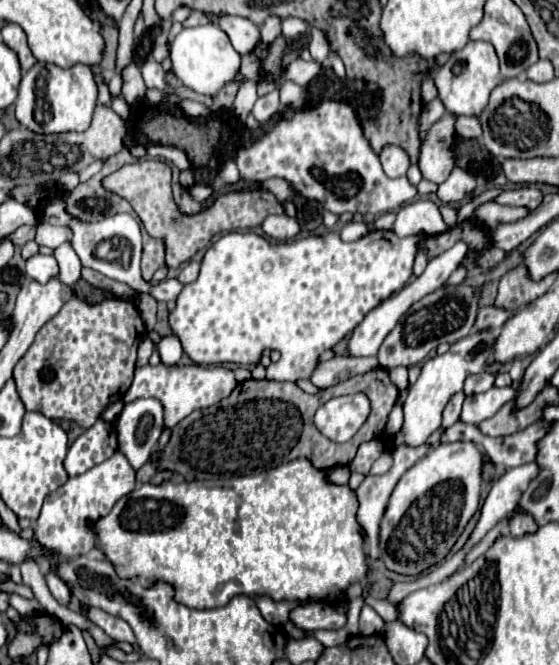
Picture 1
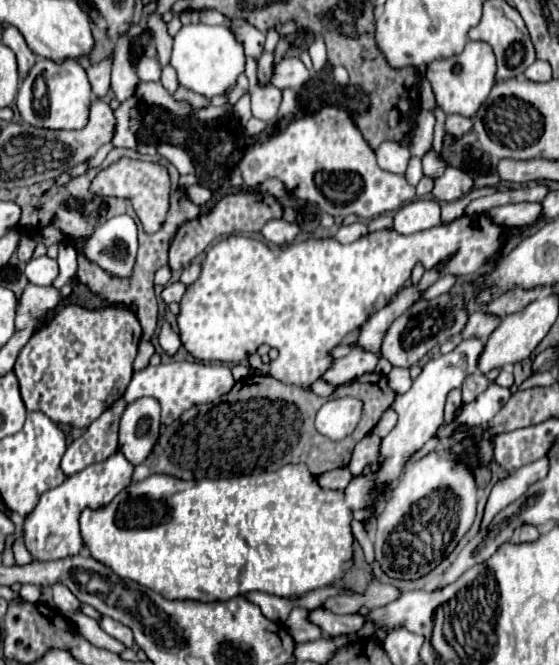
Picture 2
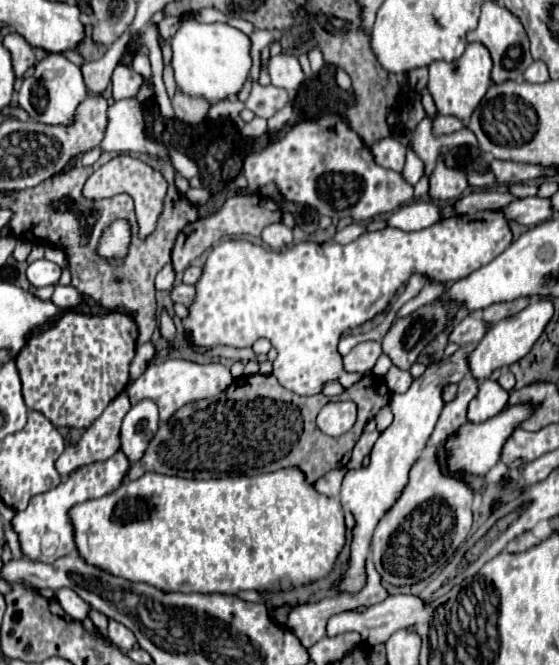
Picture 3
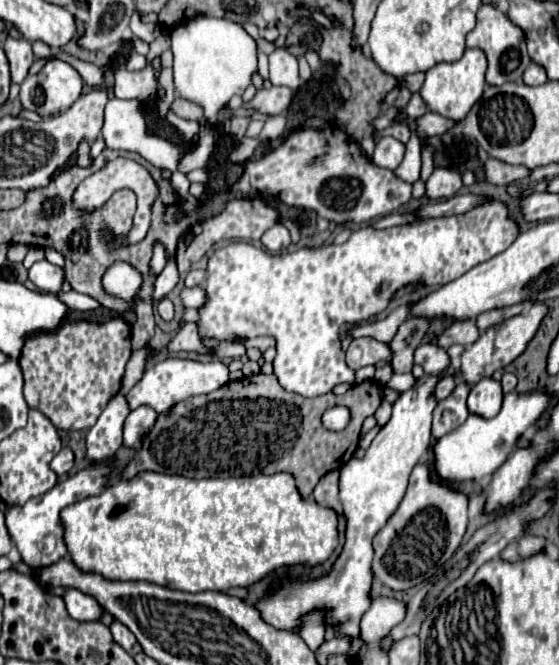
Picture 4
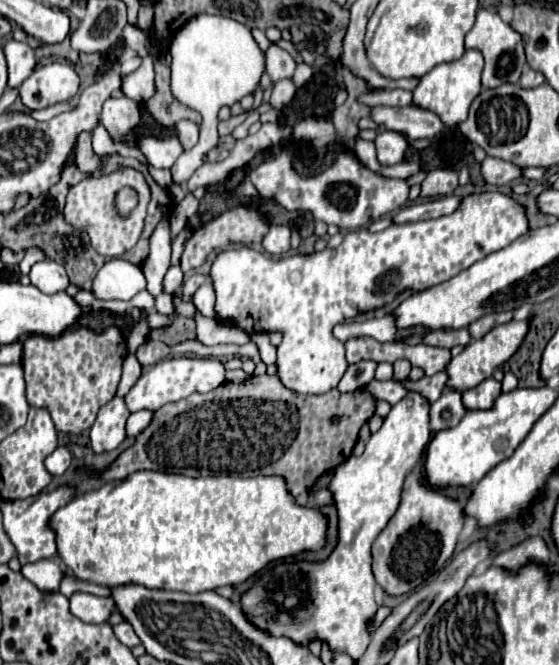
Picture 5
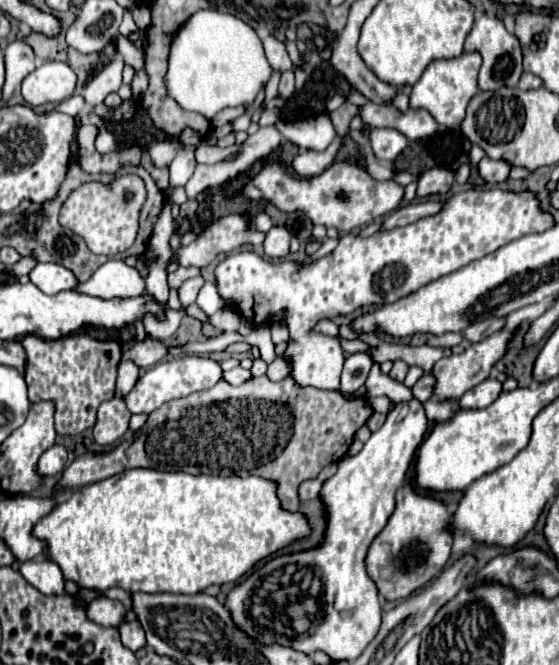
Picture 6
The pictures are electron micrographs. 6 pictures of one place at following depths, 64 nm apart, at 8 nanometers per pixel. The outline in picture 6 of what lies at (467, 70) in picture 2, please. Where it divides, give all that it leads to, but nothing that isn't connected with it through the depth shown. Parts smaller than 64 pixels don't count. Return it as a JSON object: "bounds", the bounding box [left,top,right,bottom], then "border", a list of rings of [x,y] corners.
{"bounds":[410,52,480,128],"border":[[[464,52],[458,58],[452,60],[434,60],[420,80],[414,84],[410,94],[410,106],[412,108],[424,108],[428,110],[436,122],[444,128],[458,128],[464,120],[464,112],[472,96],[478,92],[478,70],[480,70],[480,54],[478,52]]]}

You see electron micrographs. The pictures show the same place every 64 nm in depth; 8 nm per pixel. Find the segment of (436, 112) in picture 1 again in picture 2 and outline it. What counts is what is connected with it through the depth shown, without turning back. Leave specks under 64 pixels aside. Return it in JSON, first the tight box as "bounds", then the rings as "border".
{"bounds":[410,110,434,158],"border":[[[420,110],[412,136],[410,136],[410,154],[422,158],[430,148],[432,148],[432,132],[434,132],[434,112],[430,110]]]}

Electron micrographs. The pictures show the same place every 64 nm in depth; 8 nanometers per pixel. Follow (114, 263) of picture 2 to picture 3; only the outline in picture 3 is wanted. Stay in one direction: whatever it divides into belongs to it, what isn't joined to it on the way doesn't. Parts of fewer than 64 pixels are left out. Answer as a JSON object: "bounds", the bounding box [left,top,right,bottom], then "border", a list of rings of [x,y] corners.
{"bounds":[96,218,132,262],"border":[[[120,218],[114,220],[100,236],[100,244],[96,246],[96,252],[100,258],[116,262],[116,260],[124,260],[128,256],[130,250],[130,238],[132,238],[132,230],[130,230],[130,222]]]}

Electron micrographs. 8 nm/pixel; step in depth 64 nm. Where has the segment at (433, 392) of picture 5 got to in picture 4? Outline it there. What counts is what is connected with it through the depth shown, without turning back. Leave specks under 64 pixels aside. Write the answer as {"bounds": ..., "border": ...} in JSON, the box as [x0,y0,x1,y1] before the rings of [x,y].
{"bounds":[436,376,456,400],"border":[[[446,376],[444,380],[440,380],[438,382],[438,386],[436,386],[436,398],[438,400],[446,400],[450,394],[452,394],[452,390],[456,388],[456,382],[454,382],[454,378],[452,376]]]}

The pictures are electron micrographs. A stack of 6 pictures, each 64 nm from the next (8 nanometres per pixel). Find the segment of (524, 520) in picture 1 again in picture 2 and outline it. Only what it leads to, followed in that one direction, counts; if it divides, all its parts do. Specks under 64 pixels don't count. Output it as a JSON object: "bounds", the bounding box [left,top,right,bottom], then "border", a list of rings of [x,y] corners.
{"bounds":[512,524,540,542],"border":[[[522,524],[520,528],[514,530],[514,536],[512,536],[512,542],[532,542],[536,540],[540,534],[538,534],[538,528],[536,526],[530,526],[530,524]]]}

